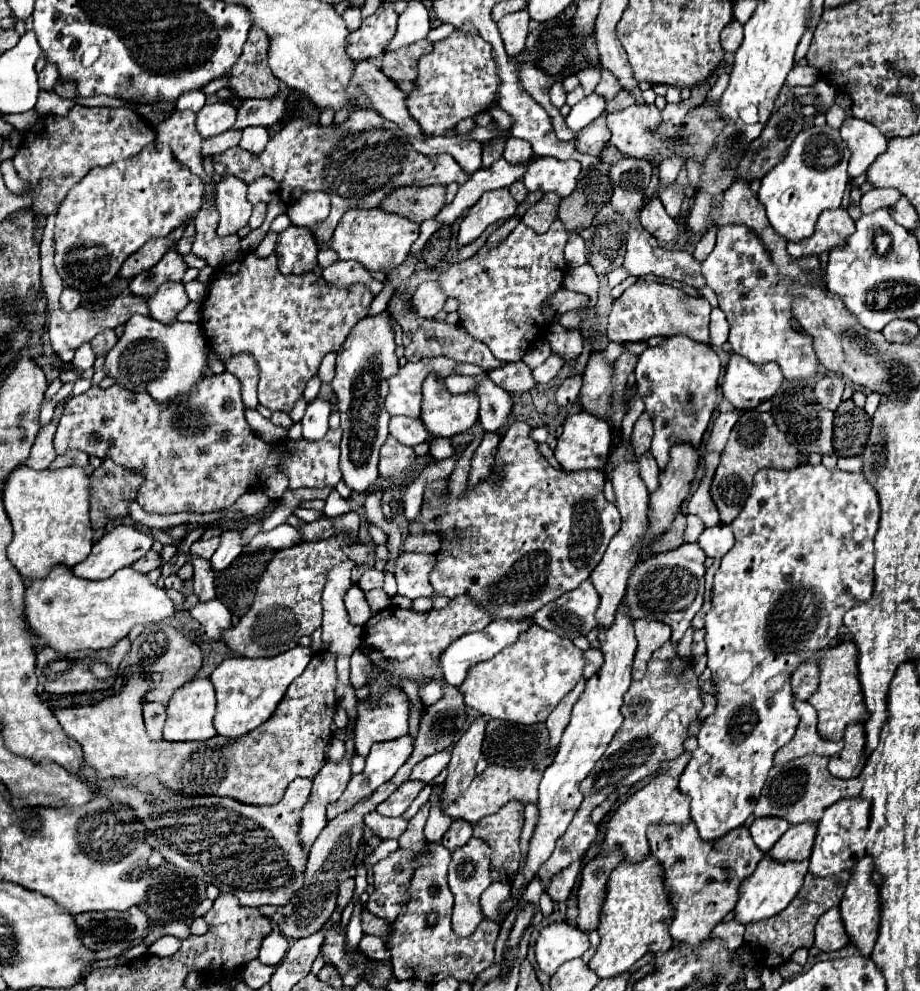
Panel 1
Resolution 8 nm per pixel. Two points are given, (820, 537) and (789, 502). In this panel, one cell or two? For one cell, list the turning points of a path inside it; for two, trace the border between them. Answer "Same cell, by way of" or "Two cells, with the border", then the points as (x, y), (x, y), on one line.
Same cell, by way of (805, 514)

